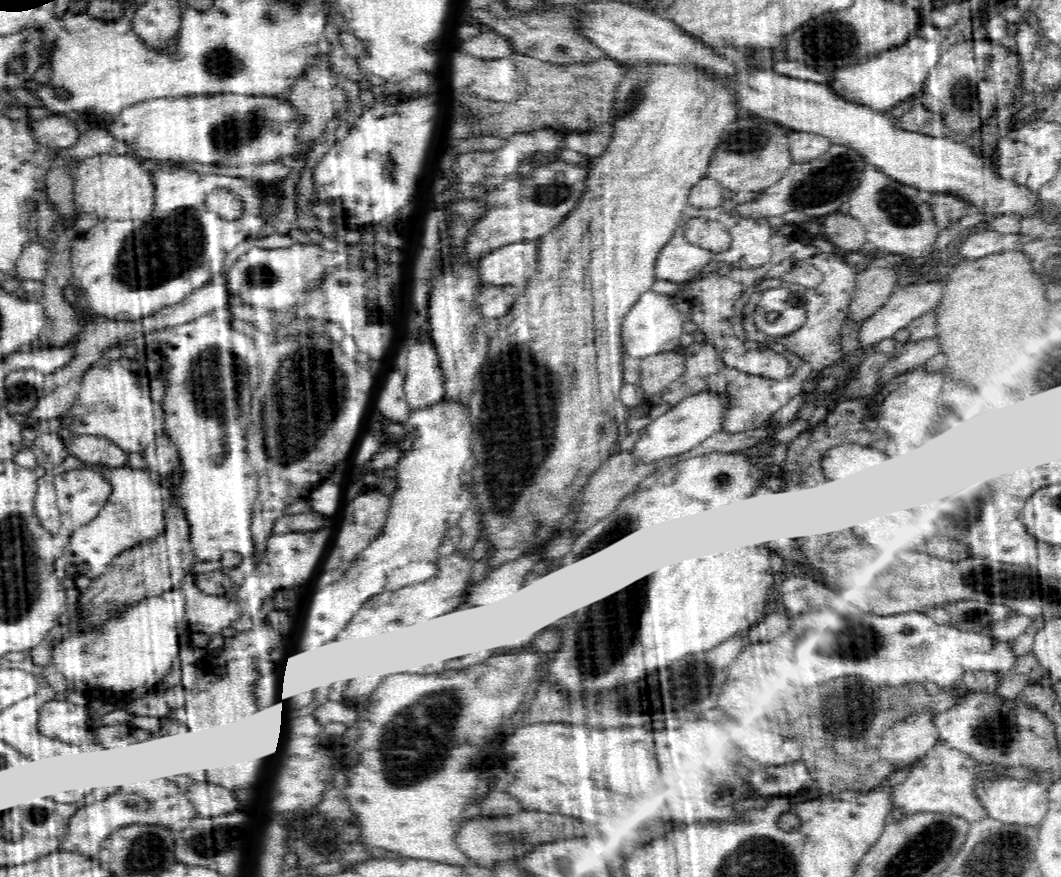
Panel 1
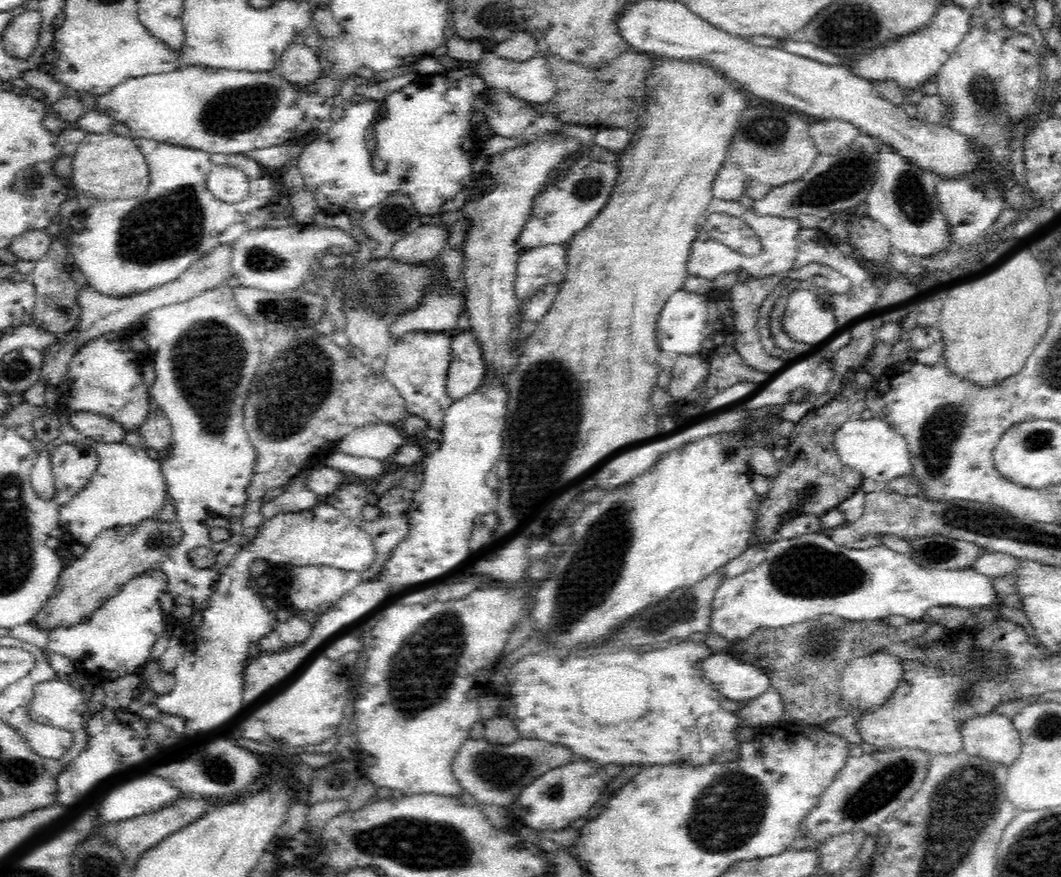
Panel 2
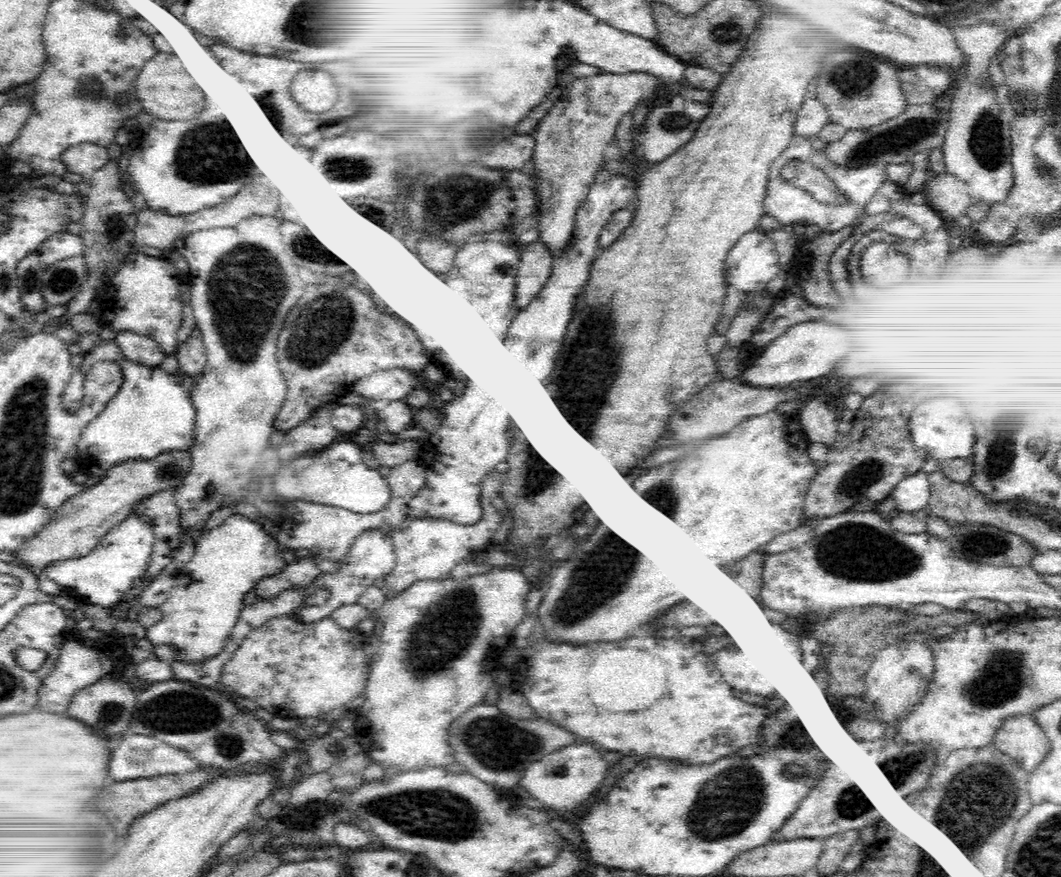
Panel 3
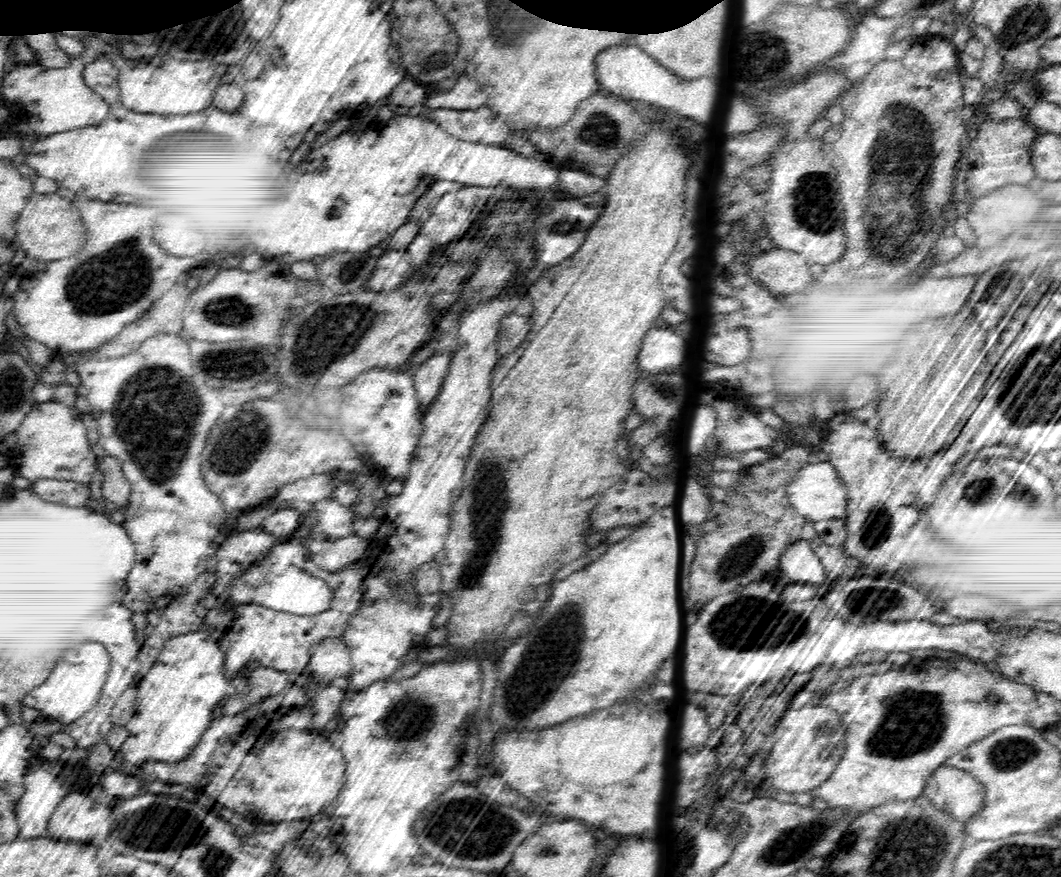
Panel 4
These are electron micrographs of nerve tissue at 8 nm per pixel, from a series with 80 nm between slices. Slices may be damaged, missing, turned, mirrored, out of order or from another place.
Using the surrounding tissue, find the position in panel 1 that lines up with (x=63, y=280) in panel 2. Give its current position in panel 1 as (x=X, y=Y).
(x=65, y=302)

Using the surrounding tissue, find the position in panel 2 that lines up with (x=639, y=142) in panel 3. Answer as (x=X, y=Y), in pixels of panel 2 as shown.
(x=561, y=211)

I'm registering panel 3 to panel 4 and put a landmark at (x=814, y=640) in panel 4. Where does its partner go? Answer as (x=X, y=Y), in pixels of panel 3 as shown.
(x=914, y=580)

